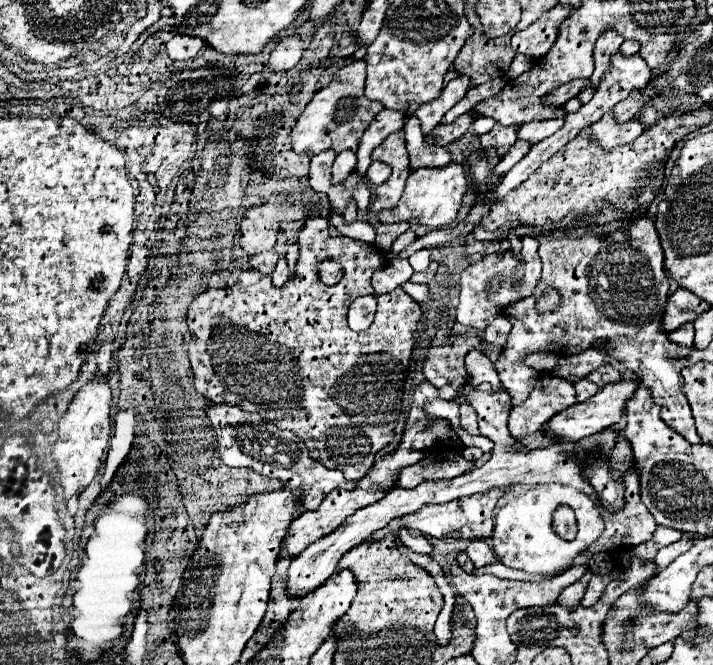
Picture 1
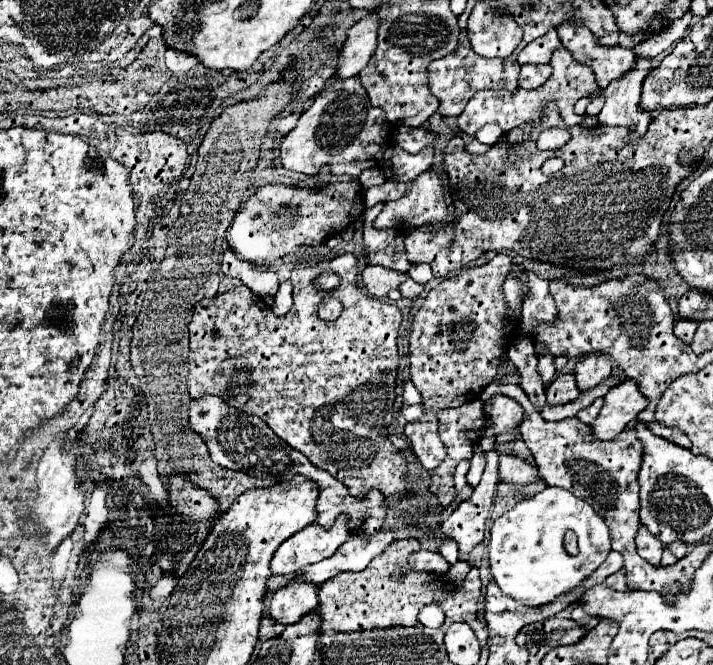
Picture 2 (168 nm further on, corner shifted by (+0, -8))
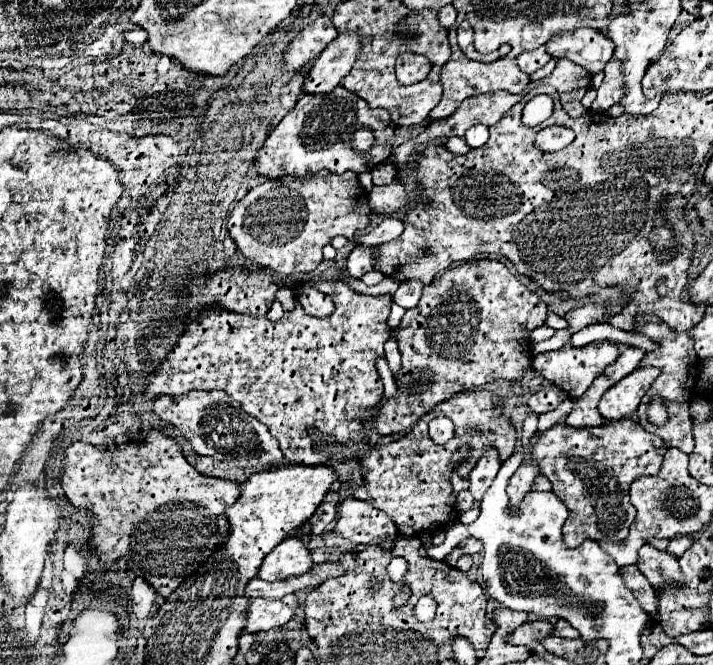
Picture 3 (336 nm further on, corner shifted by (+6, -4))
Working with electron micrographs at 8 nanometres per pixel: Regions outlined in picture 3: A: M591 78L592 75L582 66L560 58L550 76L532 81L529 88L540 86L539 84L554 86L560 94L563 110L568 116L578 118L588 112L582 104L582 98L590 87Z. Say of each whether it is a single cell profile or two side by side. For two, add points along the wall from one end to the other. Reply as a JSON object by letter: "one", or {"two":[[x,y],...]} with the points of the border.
{"A":"one"}

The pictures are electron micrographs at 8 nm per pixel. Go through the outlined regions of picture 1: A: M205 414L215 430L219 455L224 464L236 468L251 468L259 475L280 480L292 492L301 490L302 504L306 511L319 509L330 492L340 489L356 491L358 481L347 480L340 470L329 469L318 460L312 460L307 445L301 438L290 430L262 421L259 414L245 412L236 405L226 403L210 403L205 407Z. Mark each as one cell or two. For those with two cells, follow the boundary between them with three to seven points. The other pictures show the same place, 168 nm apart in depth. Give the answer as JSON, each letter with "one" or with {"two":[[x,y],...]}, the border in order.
{"A":"one"}

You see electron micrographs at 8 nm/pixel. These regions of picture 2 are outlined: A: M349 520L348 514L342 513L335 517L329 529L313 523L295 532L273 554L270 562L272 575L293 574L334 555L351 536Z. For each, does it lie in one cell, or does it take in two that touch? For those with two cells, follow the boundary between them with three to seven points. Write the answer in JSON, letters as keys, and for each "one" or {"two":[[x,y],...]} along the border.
{"A":"one"}

